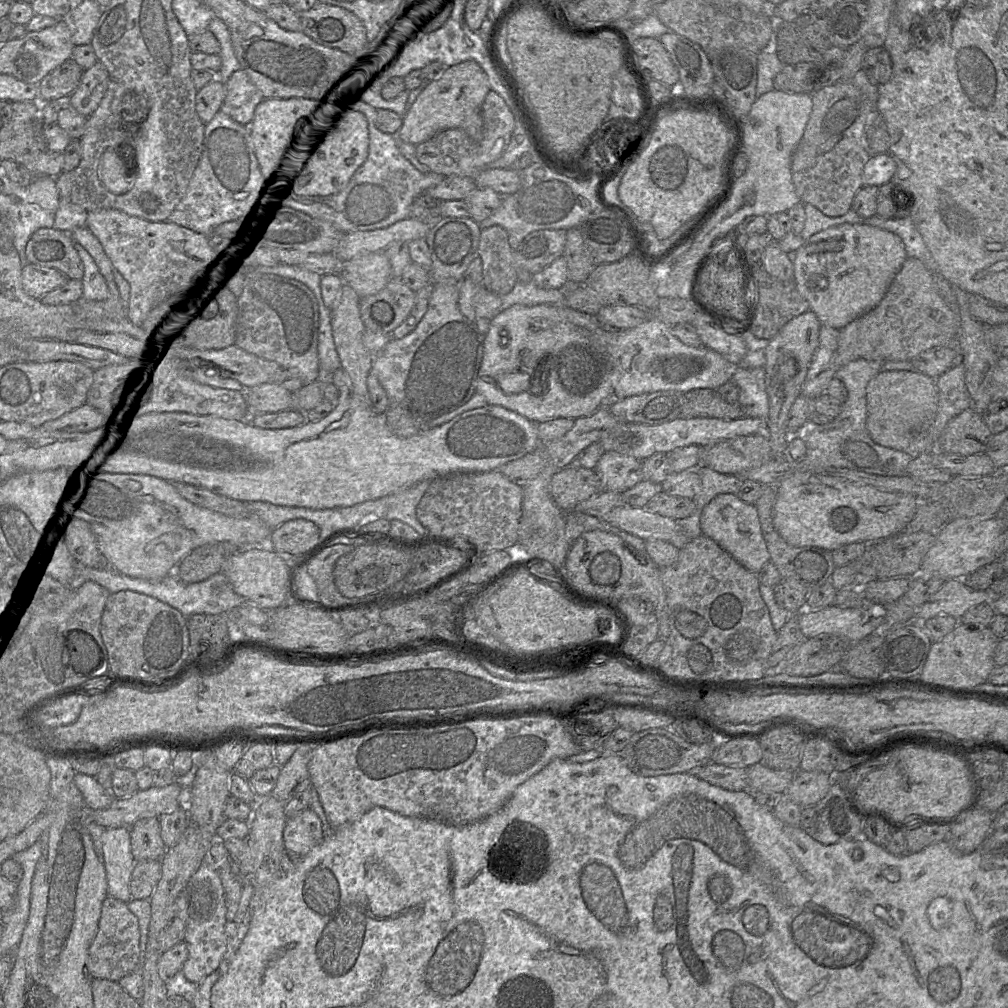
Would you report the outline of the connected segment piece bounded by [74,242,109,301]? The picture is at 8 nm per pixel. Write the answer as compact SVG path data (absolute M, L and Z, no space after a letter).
M75 242L74 246L83 264L81 298L89 301L107 299L109 297L109 288L94 259L78 243Z

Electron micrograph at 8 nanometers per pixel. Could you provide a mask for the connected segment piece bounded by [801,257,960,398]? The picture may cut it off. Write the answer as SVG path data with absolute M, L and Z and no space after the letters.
M907 257L880 303L869 312L839 329L838 346L829 368L822 371L815 378L806 381L801 394L808 398L816 398L824 394L829 382L835 378L835 373L843 366L857 359L907 361L931 348L958 348L959 329L959 318L946 305L938 293L933 273L919 259Z

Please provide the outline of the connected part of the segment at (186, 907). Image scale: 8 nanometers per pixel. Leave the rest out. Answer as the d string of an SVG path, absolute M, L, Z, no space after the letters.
M203 862L180 892L175 903L177 907L177 915L184 919L186 925L183 941L188 948L188 957L183 963L181 971L187 980L200 984L213 971L222 968L224 955L227 949L227 907L224 887L217 867L210 863Z

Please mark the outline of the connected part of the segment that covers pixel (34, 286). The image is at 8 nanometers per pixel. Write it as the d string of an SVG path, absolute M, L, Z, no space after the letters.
M28 263L22 267L22 288L30 297L39 299L47 292L69 280L55 268Z

